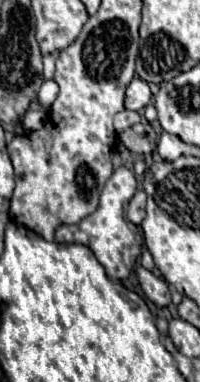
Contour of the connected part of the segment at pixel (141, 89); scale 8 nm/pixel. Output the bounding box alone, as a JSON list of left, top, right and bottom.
[126,76,152,110]

